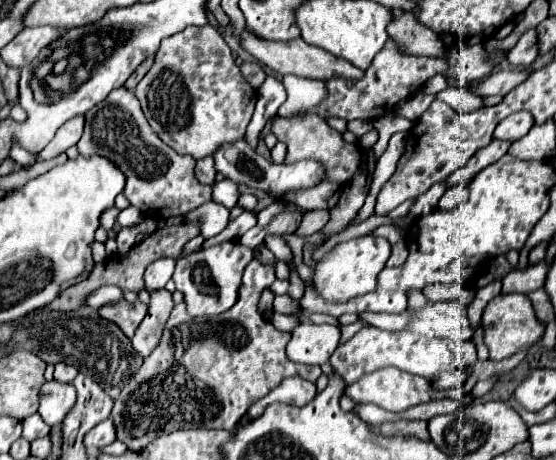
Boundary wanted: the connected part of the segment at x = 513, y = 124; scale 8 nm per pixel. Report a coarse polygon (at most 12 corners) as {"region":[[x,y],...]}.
{"region":[[530,113],[506,117],[494,131],[498,141],[522,139],[534,119]]}

